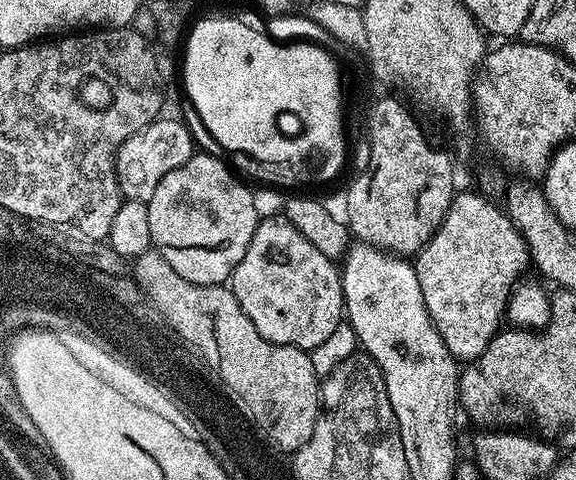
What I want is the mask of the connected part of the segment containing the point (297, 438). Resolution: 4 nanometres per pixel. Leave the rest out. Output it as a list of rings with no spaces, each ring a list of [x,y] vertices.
[[[145,251],[133,260],[132,278],[151,303],[161,304],[162,312],[170,320],[171,329],[181,336],[185,344],[200,353],[205,352],[214,364],[218,364],[222,375],[226,377],[226,382],[242,395],[246,403],[249,403],[254,415],[262,420],[262,424],[269,428],[271,435],[274,435],[279,443],[286,444],[286,447],[295,447],[306,439],[310,428],[313,427],[315,404],[320,400],[320,376],[313,368],[310,352],[301,351],[292,345],[276,345],[260,337],[260,329],[256,329],[248,313],[240,309],[240,301],[236,301],[229,286],[205,287],[184,281],[184,277],[180,277],[180,273],[176,273],[176,269],[172,269],[172,265],[164,261],[159,251]]]

